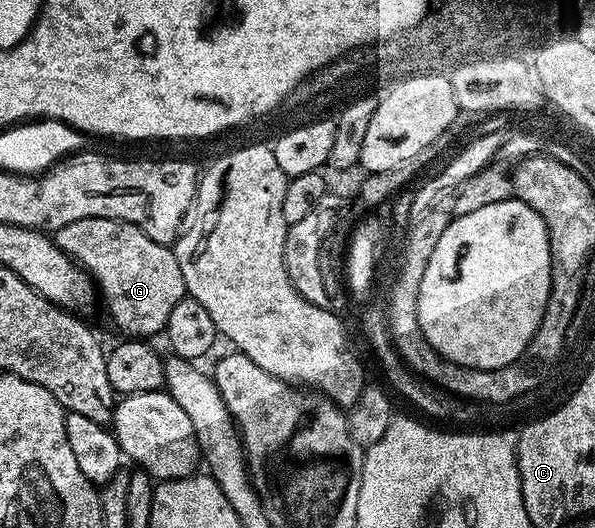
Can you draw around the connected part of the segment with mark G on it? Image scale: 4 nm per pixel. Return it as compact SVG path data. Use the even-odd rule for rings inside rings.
M100 216L81 218L53 234L56 246L86 270L117 327L131 338L155 338L166 329L169 314L187 291L174 251L153 242L137 226Z

